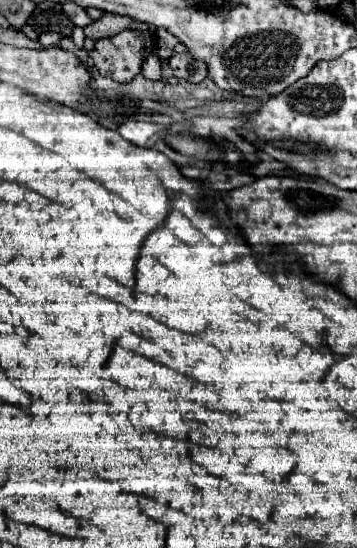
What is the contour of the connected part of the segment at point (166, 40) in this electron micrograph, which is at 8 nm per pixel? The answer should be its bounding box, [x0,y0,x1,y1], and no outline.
[156,28,180,62]

